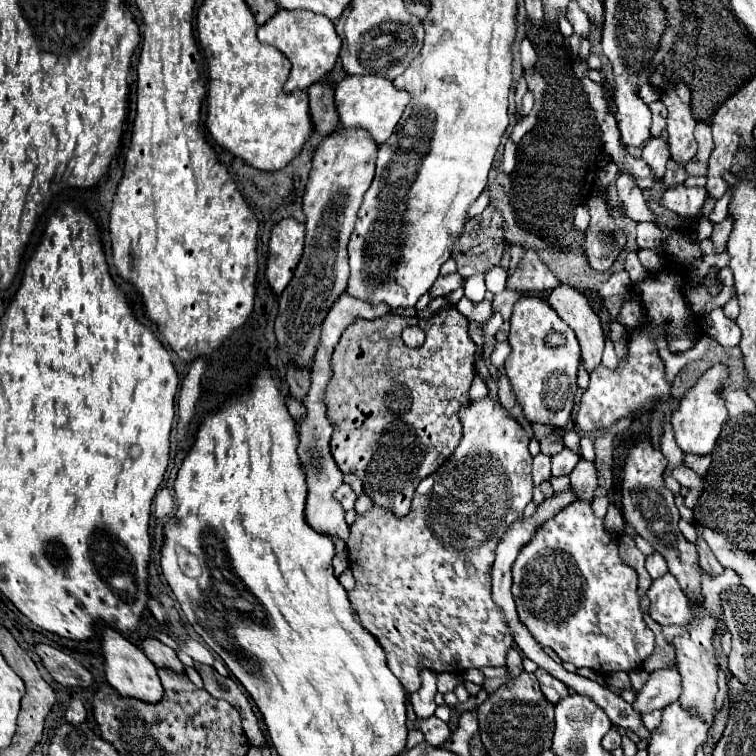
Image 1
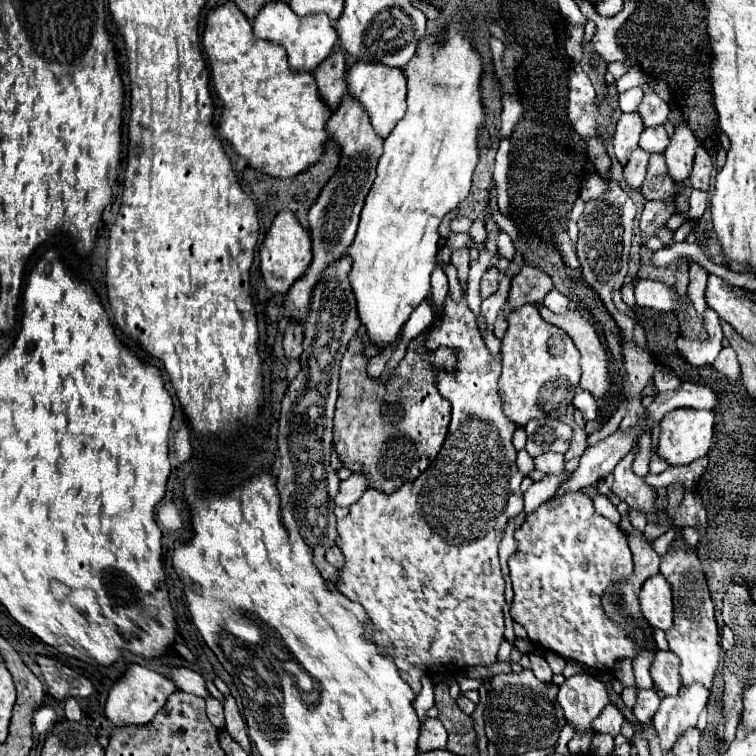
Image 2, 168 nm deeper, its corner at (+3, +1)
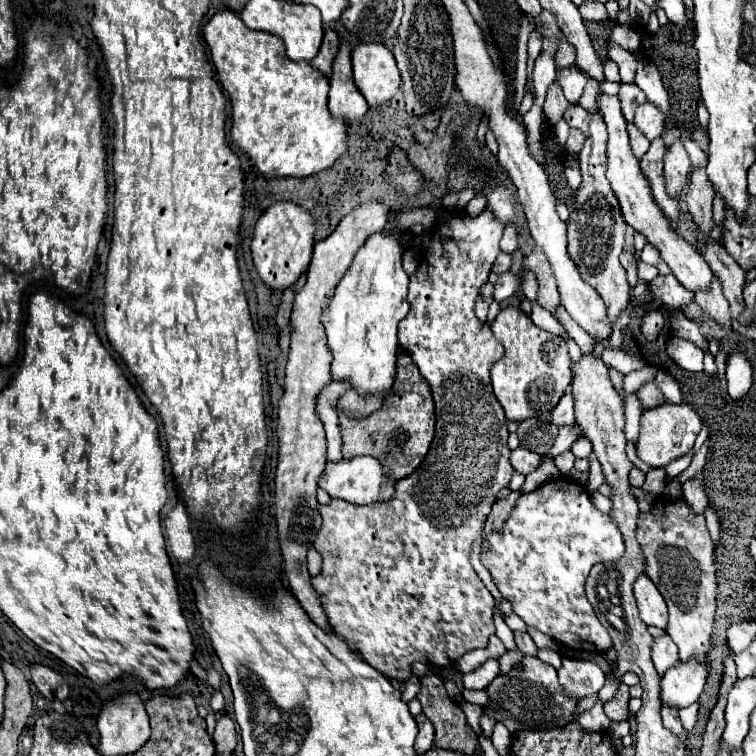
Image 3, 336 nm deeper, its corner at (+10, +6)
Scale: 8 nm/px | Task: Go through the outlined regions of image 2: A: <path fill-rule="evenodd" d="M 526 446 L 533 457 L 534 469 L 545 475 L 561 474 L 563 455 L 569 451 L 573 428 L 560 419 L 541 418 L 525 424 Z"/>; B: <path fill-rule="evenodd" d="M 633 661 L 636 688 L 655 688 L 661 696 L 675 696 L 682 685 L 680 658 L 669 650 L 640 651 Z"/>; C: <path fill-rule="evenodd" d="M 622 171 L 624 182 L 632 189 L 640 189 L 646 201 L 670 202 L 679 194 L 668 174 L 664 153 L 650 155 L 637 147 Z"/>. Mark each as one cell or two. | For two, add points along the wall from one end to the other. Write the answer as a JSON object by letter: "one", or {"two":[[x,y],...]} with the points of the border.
{"A":{"two":[[563,454],[554,451],[544,451],[533,457]]},"B":{"two":[[656,650],[649,667],[650,678],[655,687]]},"C":{"two":[[650,155],[646,172],[640,189]]}}

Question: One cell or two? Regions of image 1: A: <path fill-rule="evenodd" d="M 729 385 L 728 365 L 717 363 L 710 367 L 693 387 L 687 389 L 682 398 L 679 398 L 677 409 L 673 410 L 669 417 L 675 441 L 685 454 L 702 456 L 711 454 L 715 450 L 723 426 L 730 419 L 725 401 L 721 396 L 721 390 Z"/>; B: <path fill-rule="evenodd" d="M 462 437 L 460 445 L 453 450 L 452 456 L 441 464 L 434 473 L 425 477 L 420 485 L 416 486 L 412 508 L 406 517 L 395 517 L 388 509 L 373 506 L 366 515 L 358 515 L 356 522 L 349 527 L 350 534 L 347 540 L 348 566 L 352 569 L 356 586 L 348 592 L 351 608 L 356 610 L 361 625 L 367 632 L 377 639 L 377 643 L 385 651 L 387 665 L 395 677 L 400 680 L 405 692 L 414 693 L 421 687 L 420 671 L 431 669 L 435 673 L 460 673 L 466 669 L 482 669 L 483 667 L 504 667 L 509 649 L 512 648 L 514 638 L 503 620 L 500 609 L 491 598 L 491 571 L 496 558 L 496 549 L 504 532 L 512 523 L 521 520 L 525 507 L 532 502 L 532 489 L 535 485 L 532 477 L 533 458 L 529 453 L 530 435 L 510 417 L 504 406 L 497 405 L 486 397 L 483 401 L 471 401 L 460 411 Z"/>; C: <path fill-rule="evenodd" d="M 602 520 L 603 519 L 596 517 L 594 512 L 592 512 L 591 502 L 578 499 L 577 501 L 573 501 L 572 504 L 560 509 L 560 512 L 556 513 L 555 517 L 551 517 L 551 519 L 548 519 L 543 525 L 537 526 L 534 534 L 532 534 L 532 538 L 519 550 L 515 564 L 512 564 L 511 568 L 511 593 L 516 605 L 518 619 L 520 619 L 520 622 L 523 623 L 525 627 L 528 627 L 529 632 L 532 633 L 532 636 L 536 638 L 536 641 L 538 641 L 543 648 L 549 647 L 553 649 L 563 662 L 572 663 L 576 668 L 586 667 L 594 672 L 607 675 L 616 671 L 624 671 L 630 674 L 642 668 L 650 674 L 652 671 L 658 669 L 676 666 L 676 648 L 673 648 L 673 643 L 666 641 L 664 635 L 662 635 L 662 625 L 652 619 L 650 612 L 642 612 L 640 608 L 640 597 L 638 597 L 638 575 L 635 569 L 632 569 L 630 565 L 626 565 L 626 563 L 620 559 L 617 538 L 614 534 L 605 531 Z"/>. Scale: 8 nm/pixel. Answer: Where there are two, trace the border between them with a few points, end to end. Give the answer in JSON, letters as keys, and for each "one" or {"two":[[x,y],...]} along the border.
{"A":"one","B":"one","C":{"two":[[643,613],[643,621],[654,636],[654,648],[641,664],[642,667]]}}

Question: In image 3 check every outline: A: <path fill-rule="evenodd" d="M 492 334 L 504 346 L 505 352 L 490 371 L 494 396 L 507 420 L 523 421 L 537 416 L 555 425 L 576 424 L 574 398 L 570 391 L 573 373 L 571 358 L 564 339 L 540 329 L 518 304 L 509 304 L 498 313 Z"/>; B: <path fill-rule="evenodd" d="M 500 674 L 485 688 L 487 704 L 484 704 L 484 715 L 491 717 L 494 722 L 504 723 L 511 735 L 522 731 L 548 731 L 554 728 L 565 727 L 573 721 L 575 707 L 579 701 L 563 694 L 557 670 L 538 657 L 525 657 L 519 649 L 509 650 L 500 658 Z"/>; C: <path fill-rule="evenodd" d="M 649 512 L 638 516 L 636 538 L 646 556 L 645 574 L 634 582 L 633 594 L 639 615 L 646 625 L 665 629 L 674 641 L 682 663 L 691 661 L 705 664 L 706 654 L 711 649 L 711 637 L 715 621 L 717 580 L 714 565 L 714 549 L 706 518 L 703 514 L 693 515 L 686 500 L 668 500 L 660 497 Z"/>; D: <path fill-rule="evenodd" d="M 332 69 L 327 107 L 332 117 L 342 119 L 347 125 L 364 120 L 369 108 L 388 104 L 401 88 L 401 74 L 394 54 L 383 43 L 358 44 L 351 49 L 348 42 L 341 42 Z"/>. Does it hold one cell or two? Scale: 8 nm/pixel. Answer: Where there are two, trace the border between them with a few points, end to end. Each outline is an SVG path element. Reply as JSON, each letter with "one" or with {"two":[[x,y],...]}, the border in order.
{"A":{"two":[[569,391],[557,401],[551,410],[550,419]]},"B":{"two":[[524,656],[507,673],[500,674]]},"C":{"two":[[644,574],[657,588],[667,605],[668,619],[665,630]]},"D":{"two":[[352,49],[350,51],[350,64],[354,84],[369,107]]}}

